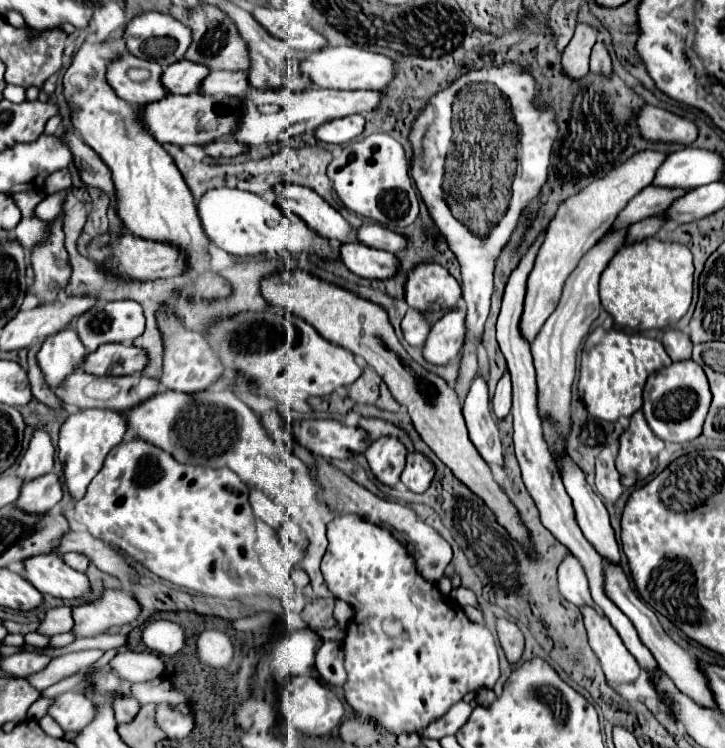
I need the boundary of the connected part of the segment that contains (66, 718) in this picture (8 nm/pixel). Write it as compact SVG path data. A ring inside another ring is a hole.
M70 690L52 700L48 706L48 716L52 716L64 732L82 730L94 716L94 706L80 696L80 692Z

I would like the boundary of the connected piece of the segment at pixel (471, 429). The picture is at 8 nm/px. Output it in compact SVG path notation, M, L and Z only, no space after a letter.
M476 378L472 382L470 392L464 400L464 420L466 420L470 440L476 446L476 450L480 452L480 456L488 464L502 468L504 466L504 458L502 458L504 448L500 444L498 426L490 412L486 380L482 380L482 378Z

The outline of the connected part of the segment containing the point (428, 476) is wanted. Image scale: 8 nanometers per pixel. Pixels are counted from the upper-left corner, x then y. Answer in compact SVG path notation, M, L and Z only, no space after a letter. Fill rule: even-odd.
M414 452L414 454L408 454L408 462L406 462L406 468L404 468L400 480L408 490L420 494L430 486L434 472L436 470L434 470L432 462L424 454Z

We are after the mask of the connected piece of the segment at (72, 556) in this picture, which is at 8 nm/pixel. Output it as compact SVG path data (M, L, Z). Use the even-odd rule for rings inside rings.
M66 552L66 554L62 554L62 560L70 566L70 568L74 568L74 570L78 570L78 572L86 572L86 568L88 568L88 558L84 556L84 554L78 554L78 552Z

